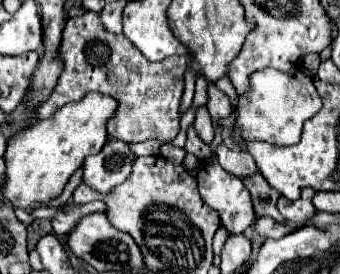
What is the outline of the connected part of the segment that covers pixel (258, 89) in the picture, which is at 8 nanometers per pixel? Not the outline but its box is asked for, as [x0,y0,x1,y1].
[234,68,322,146]

